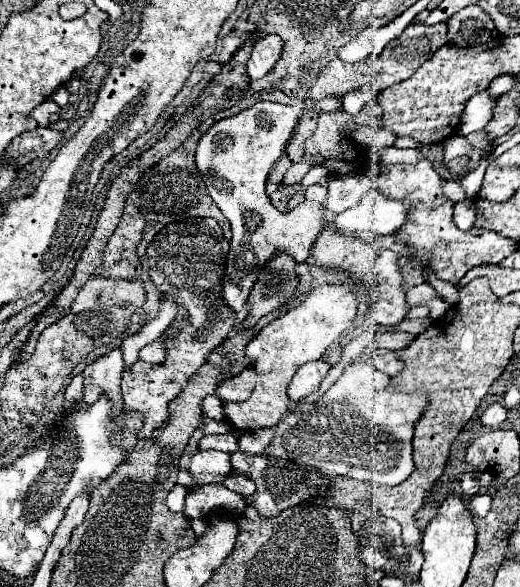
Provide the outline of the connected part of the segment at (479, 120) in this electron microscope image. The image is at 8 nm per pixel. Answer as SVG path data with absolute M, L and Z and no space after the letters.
M488 89L472 95L468 101L462 121L460 121L460 135L468 135L472 131L480 131L486 127L486 123L492 119L492 113L496 109L498 97L494 97Z

